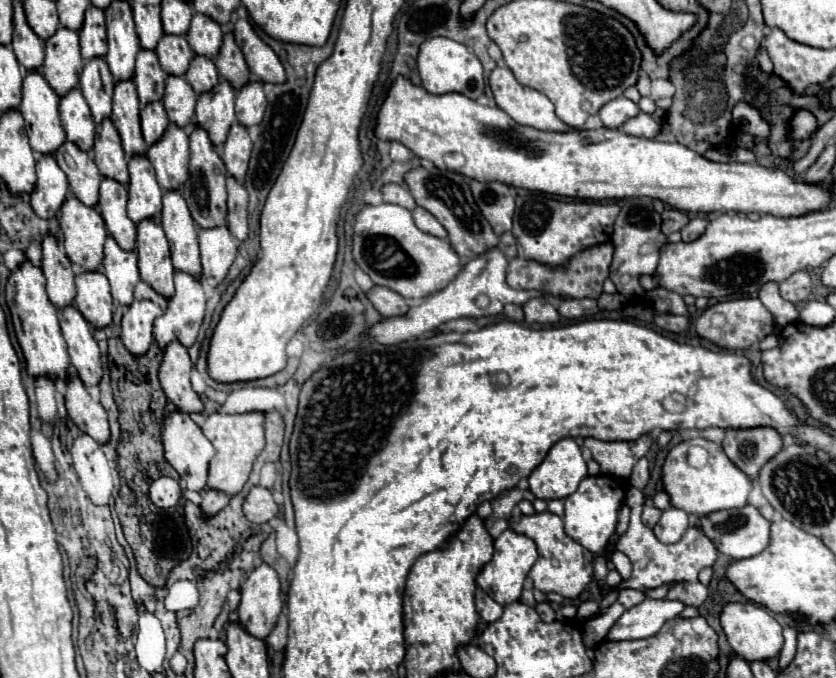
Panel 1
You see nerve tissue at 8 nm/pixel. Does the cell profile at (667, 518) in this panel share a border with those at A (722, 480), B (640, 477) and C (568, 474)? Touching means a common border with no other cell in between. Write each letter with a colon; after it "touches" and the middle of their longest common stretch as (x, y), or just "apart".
A: touches (681, 509)
B: apart
C: apart

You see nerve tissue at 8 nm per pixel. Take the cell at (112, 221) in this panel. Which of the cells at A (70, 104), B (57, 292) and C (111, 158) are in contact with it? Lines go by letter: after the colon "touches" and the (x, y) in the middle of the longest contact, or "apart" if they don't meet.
A: apart
B: apart
C: touches (115, 181)

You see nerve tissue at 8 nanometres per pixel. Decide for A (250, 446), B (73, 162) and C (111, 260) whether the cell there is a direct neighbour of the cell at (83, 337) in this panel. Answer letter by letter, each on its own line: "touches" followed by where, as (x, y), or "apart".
A: apart
B: apart
C: apart

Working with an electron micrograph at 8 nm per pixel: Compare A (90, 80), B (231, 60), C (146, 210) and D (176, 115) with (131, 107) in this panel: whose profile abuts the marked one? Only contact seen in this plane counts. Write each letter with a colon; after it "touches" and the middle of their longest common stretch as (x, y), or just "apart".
A: touches (111, 101)
B: apart
C: touches (137, 155)
D: apart

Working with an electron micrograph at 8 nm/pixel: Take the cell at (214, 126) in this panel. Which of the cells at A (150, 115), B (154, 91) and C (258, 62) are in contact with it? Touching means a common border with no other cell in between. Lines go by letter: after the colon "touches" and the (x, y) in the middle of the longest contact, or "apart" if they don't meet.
A: apart
B: apart
C: apart

